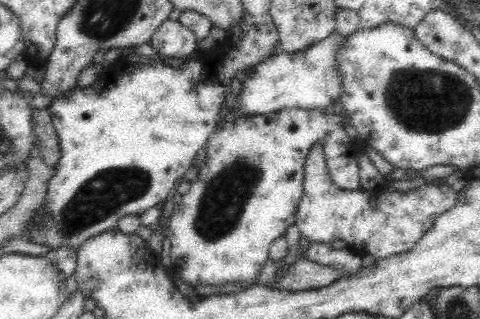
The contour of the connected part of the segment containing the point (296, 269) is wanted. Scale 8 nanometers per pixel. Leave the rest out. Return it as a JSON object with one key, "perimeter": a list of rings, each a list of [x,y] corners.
{"perimeter":[[[298,260],[278,283],[268,283],[270,288],[299,291],[299,290],[318,290],[325,286],[330,286],[337,280],[346,276],[341,270],[334,267],[323,266],[308,260]]]}

